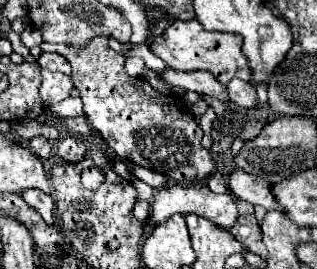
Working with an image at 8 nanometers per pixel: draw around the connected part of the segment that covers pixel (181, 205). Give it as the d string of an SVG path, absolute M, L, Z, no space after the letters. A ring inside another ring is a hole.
M183 182L183 184L167 184L163 186L157 196L153 198L153 206L151 206L151 214L147 218L147 226L157 226L165 220L169 220L173 214L199 214L199 216L205 216L209 218L211 222L217 222L221 228L229 230L235 220L237 220L237 204L235 204L235 198L231 192L227 194L215 194L207 188L205 182Z

